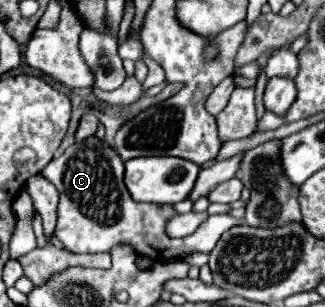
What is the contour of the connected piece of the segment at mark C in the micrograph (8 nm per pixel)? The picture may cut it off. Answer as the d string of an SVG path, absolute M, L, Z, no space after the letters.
M95 135L87 141L73 143L41 173L59 189L55 235L71 253L109 253L115 245L125 243L131 245L137 255L149 257L151 261L185 259L193 253L209 253L227 229L241 223L241 219L229 215L213 215L203 221L193 235L181 239L169 237L165 227L169 219L177 215L175 207L133 201L123 183L123 159L105 139Z

